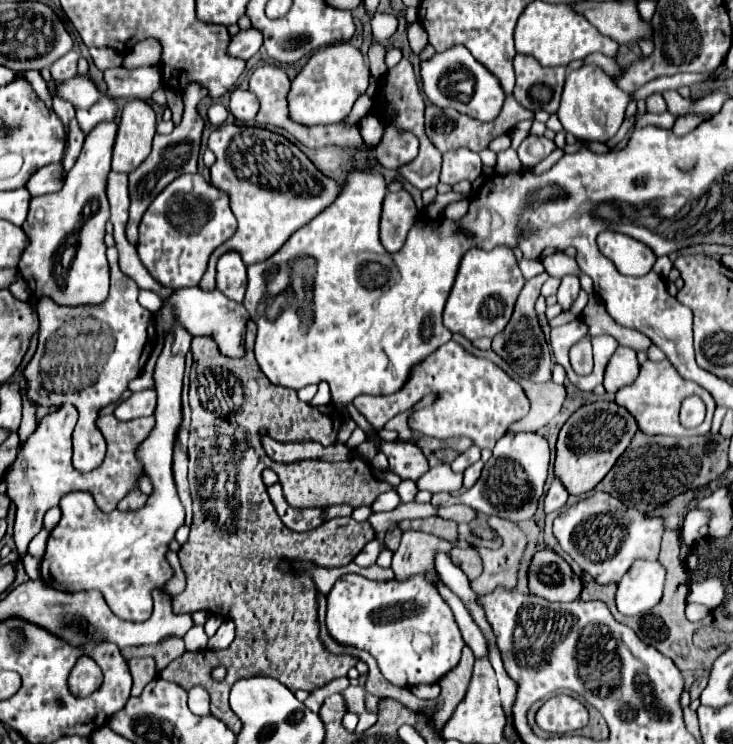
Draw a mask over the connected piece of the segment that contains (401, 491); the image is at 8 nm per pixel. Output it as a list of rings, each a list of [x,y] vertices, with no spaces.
[[[402,481],[398,487],[396,487],[396,493],[400,495],[402,503],[408,503],[408,501],[414,501],[416,493],[418,493],[418,487],[414,481]]]

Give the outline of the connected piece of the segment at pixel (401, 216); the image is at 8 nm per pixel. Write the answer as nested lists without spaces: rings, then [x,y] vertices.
[[[408,191],[386,193],[380,221],[380,239],[386,251],[396,253],[404,245],[404,239],[414,225],[412,219],[416,217],[416,213],[418,209]]]

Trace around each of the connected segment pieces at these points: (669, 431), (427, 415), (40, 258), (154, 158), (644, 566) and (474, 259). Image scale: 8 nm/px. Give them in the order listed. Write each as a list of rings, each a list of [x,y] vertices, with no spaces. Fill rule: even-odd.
[[[668,359],[658,361],[658,363],[654,363],[654,361],[642,363],[642,371],[638,373],[638,379],[632,385],[616,391],[616,403],[620,403],[620,407],[630,411],[630,415],[636,419],[640,431],[644,431],[646,435],[672,435],[672,437],[688,437],[688,435],[708,433],[710,423],[712,423],[712,415],[714,415],[714,407],[716,407],[712,395],[706,389],[702,389],[700,385],[696,385],[694,381],[682,379]],[[688,395],[704,397],[704,403],[706,403],[706,419],[702,425],[698,425],[694,429],[684,429],[678,421],[680,403]]]
[[[448,341],[446,345],[438,347],[428,359],[420,361],[420,365],[410,371],[406,382],[402,385],[404,391],[396,391],[392,395],[362,394],[354,399],[354,407],[374,429],[378,429],[381,438],[386,441],[397,439],[395,431],[382,429],[386,421],[410,409],[416,401],[431,393],[436,394],[434,403],[412,413],[412,429],[436,439],[470,437],[480,449],[492,449],[494,443],[508,431],[508,427],[514,421],[522,419],[530,409],[528,397],[512,377],[508,377],[492,361],[474,357],[472,353],[464,351],[454,341]]]
[[[104,121],[98,123],[84,141],[82,153],[76,165],[64,179],[64,187],[58,193],[48,193],[40,197],[32,197],[28,219],[22,229],[30,239],[30,245],[24,249],[18,271],[22,279],[28,283],[34,297],[50,297],[60,305],[90,305],[102,303],[108,297],[108,261],[106,261],[106,245],[104,245],[104,225],[110,217],[108,201],[106,201],[106,175],[110,171],[112,145],[116,137],[116,123]]]
[[[188,83],[188,87],[182,91],[182,101],[184,101],[182,123],[178,127],[174,127],[174,131],[170,135],[156,135],[148,159],[144,163],[140,163],[140,167],[136,167],[136,171],[132,171],[128,175],[128,179],[130,179],[130,185],[128,185],[130,217],[128,217],[128,225],[126,225],[126,237],[132,245],[136,245],[138,225],[140,225],[144,211],[148,209],[148,203],[152,203],[152,199],[156,199],[156,195],[176,177],[180,177],[184,173],[196,173],[200,141],[202,141],[202,131],[204,131],[204,119],[198,113],[198,101],[206,95],[208,95],[208,91],[204,91],[204,87],[200,87],[200,83]],[[178,165],[180,165],[180,175],[178,175]]]
[[[636,561],[618,583],[618,611],[624,615],[650,611],[662,597],[664,575],[664,567],[658,561]]]
[[[496,247],[492,251],[470,249],[460,263],[456,283],[446,301],[444,325],[452,333],[460,333],[470,341],[480,337],[494,337],[508,325],[522,287],[524,277],[518,269],[514,253],[508,247]]]

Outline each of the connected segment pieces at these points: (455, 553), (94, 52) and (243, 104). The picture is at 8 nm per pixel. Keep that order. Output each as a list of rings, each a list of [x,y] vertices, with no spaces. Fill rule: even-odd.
[[[450,549],[450,559],[454,565],[458,565],[470,581],[474,581],[482,573],[482,561],[474,549]]]
[[[94,47],[94,49],[90,49],[90,55],[92,55],[94,65],[100,71],[110,69],[110,67],[122,67],[122,61],[124,61],[124,53],[118,53],[110,47]]]
[[[234,89],[230,93],[230,107],[228,109],[238,121],[252,121],[258,111],[258,99],[250,91]]]

